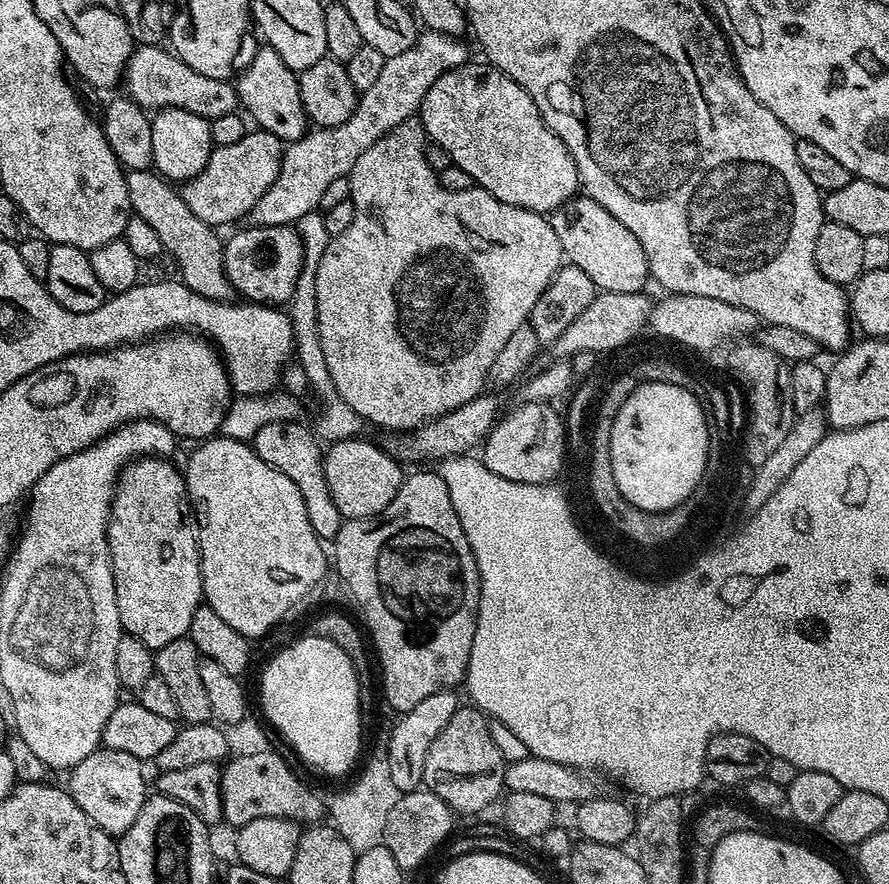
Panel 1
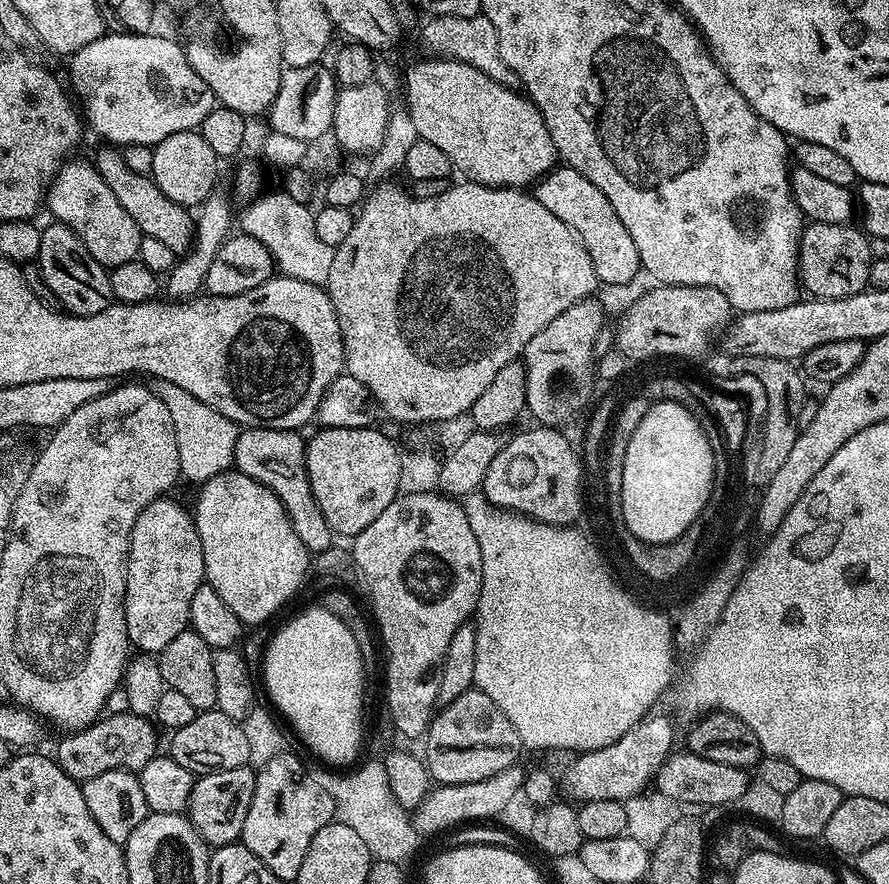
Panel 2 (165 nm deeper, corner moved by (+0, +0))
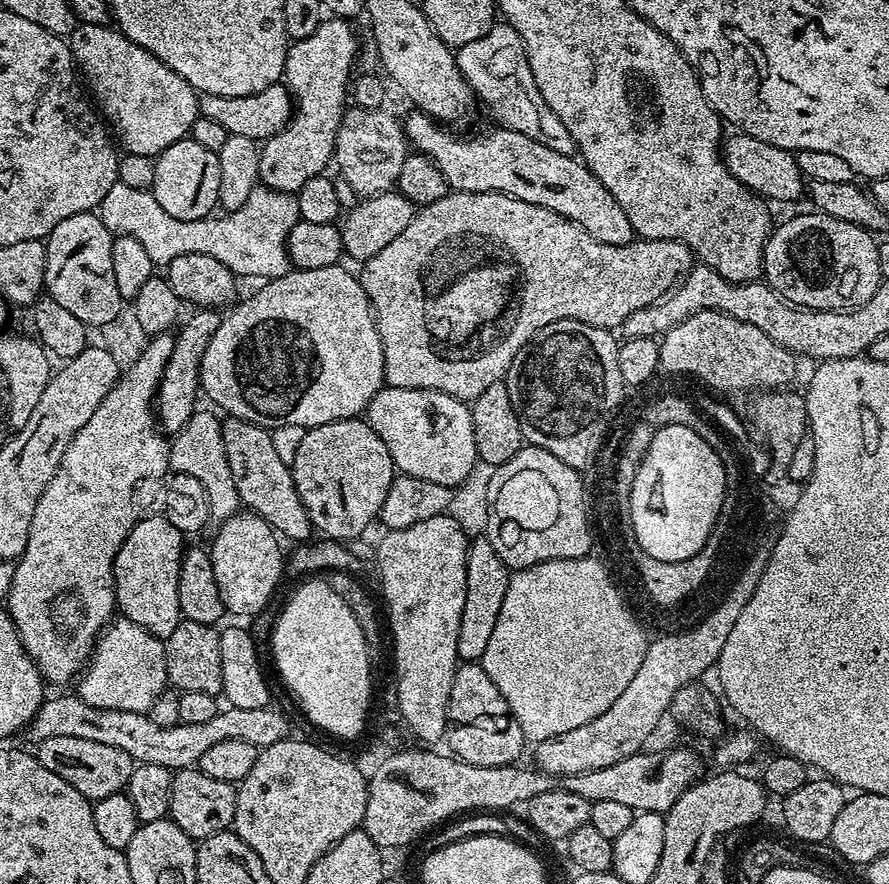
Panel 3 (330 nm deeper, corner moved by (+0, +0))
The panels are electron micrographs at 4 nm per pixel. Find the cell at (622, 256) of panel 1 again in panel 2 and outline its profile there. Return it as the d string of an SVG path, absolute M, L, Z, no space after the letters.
M567 166L553 167L552 171L541 176L534 188L534 195L554 218L566 222L580 240L580 245L590 254L590 262L596 271L597 281L604 284L628 284L642 269L638 258L638 246L634 246L634 238L630 238L626 226L622 226L622 218L618 218L614 206L610 206L610 198L590 182L578 170Z

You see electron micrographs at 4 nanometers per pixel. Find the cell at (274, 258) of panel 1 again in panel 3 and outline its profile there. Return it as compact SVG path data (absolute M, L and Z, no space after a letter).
M196 310L186 322L180 332L177 331L174 354L171 355L170 362L167 363L163 377L160 379L160 386L157 392L156 413L160 426L170 434L174 434L181 429L186 421L191 418L196 410L196 394L199 395L200 387L200 360L205 353L206 346L218 330L221 322L219 315L215 316L212 310Z

